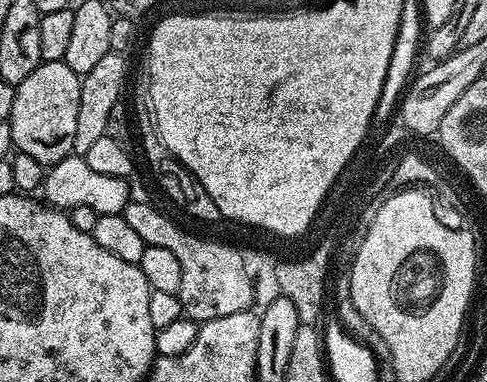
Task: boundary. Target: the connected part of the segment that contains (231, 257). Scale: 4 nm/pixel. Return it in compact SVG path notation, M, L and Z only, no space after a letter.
M128 200L122 212L125 223L129 223L141 235L146 245L165 247L173 251L181 265L181 287L178 295L183 311L197 322L221 319L221 315L237 315L237 311L251 309L256 304L253 283L245 275L242 255L238 248L223 241L206 241L195 233L186 233L174 225L163 213L158 213L147 201Z

